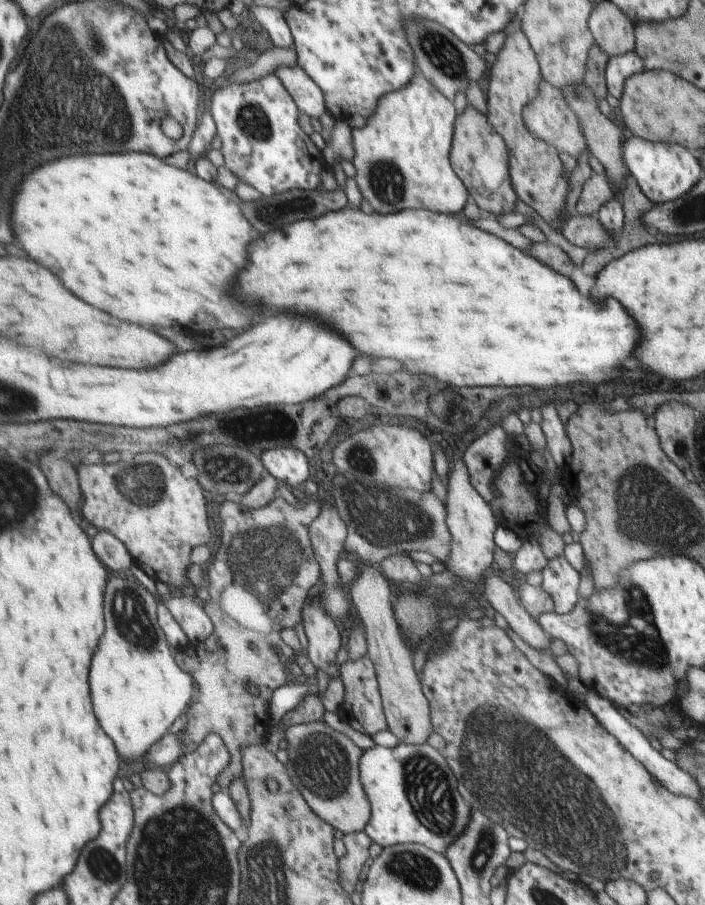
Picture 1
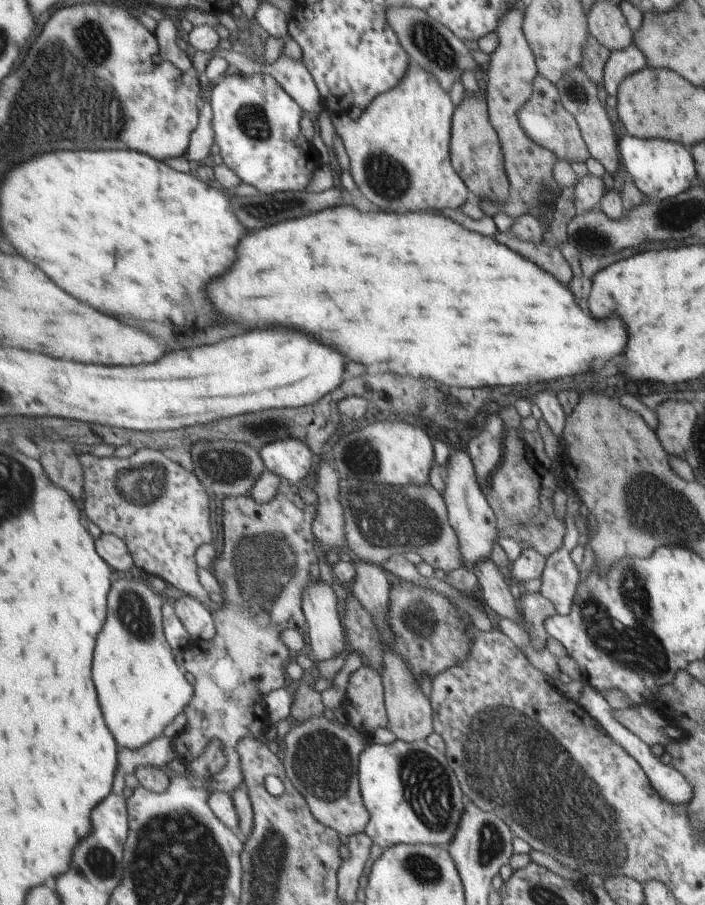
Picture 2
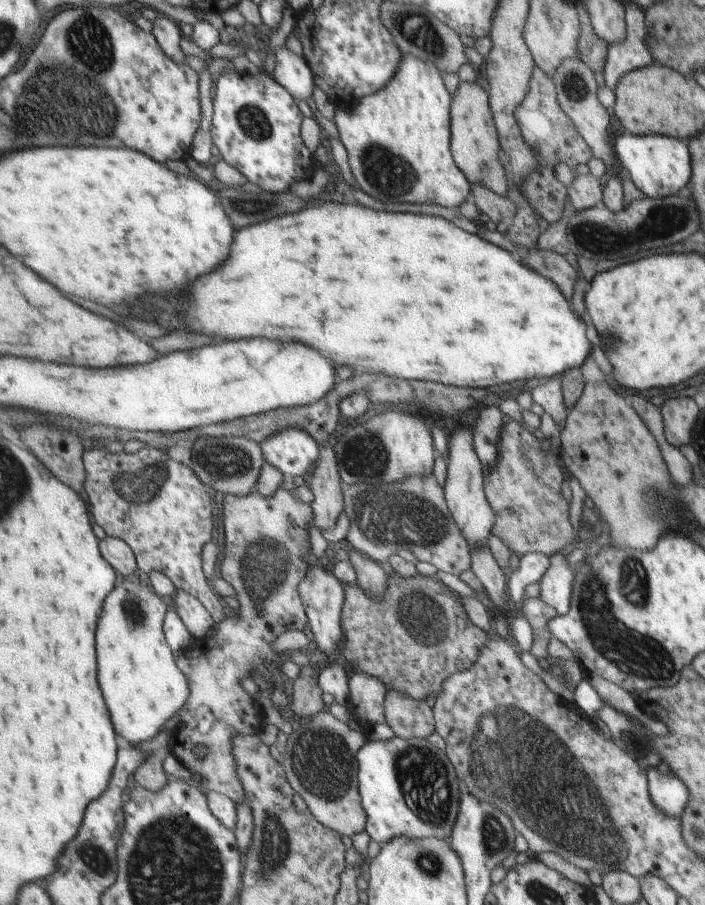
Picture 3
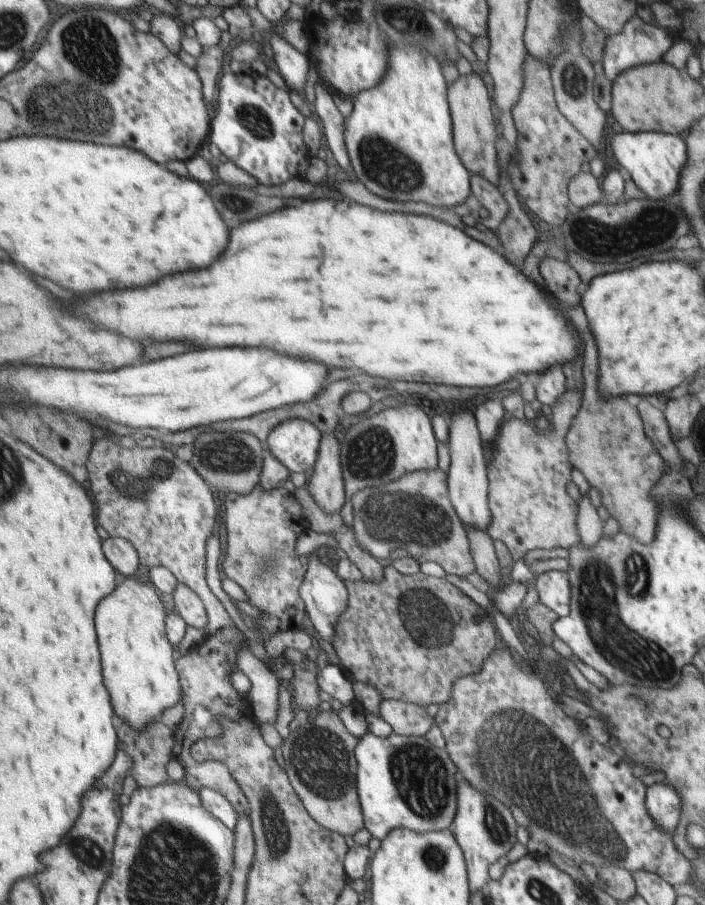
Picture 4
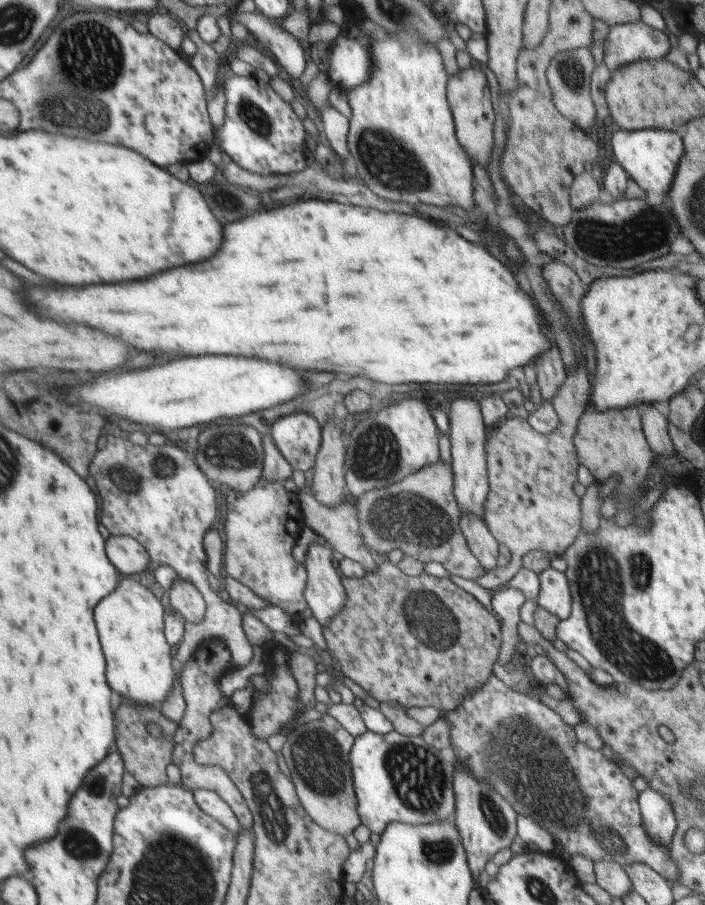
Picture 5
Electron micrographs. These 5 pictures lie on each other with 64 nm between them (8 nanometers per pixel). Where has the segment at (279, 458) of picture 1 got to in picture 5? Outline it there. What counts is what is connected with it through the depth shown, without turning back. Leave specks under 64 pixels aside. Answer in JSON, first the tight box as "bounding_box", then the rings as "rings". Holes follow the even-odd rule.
{"bounding_box":[272,411,322,470],"rings":[[[297,411],[277,419],[272,435],[294,470],[314,470],[322,443],[321,420],[313,413]]]}

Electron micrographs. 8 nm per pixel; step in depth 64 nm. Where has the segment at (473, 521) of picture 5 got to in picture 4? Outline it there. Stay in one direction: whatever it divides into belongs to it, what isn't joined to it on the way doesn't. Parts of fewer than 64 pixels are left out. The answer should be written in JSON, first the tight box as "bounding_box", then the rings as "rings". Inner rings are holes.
{"bounding_box":[464,527,501,588],"rings":[[[464,527],[468,537],[468,547],[471,549],[476,563],[476,573],[488,580],[494,587],[501,588],[500,569],[493,551],[492,538],[483,529]]]}

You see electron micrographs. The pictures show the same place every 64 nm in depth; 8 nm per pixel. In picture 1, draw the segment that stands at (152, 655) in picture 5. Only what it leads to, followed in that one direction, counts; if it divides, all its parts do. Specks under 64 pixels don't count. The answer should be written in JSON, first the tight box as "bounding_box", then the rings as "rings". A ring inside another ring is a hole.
{"bounding_box":[93,574,196,793],"rings":[[[123,574],[113,576],[109,580],[109,604],[105,604],[105,616],[109,628],[101,638],[97,648],[97,656],[93,658],[93,700],[97,700],[97,716],[101,716],[101,724],[105,724],[105,732],[113,736],[118,751],[123,758],[125,790],[131,793],[135,787],[127,775],[144,766],[147,751],[159,743],[169,728],[177,722],[177,718],[188,710],[196,694],[196,686],[192,676],[177,664],[173,646],[159,624],[158,609],[155,596],[141,585],[135,577],[125,577]]]}

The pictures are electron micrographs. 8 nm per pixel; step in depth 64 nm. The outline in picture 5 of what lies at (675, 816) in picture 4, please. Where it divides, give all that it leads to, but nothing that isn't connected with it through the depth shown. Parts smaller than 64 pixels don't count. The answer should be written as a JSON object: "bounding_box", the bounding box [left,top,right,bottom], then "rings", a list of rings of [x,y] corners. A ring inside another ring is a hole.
{"bounding_box":[638,788,676,850],"rings":[[[646,788],[638,796],[640,819],[645,834],[653,843],[667,847],[668,850],[676,827],[671,805],[653,789]]]}

